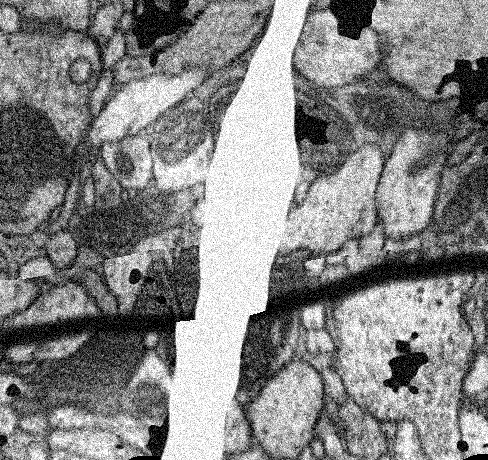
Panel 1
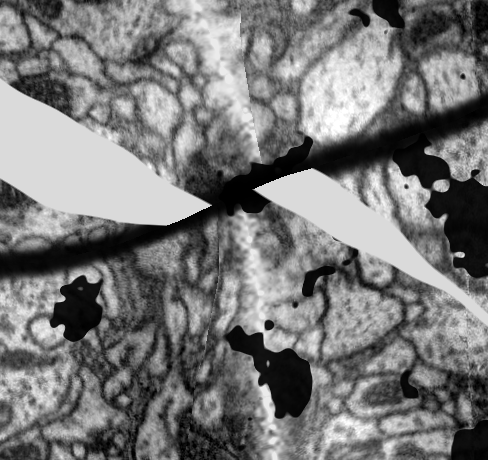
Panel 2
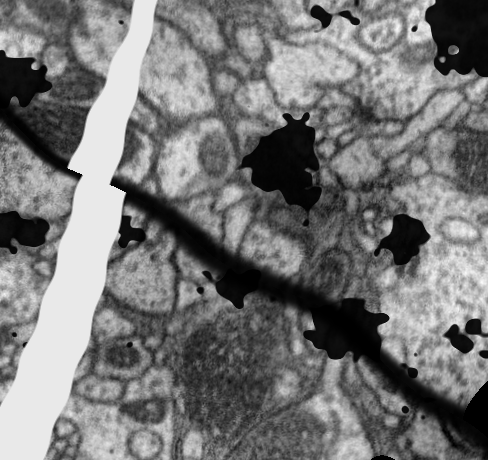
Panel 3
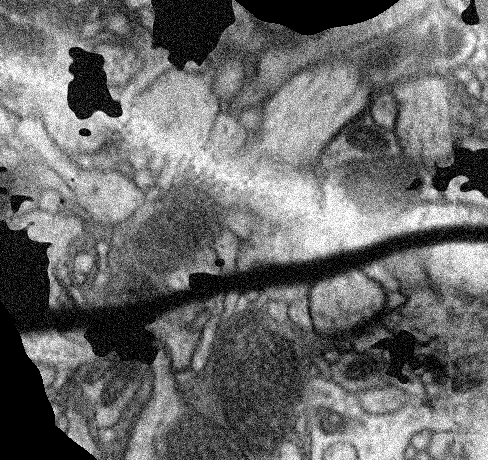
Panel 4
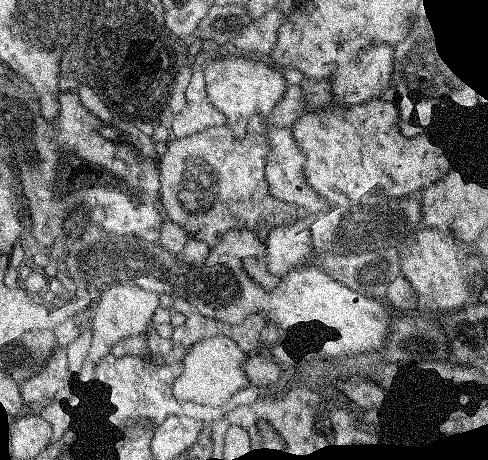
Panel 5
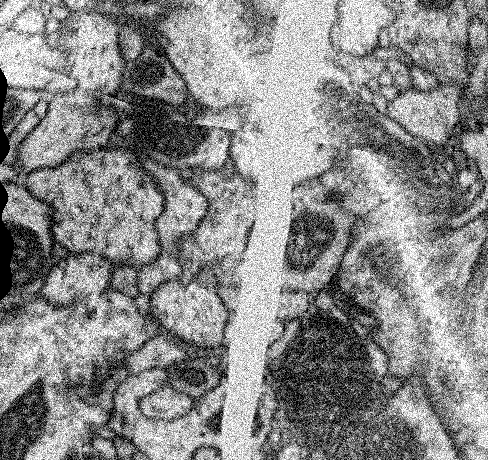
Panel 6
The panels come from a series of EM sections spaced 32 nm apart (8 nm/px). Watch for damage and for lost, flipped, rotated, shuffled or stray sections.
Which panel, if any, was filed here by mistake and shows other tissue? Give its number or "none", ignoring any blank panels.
1

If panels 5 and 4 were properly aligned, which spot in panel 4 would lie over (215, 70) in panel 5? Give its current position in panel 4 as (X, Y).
(326, 328)

